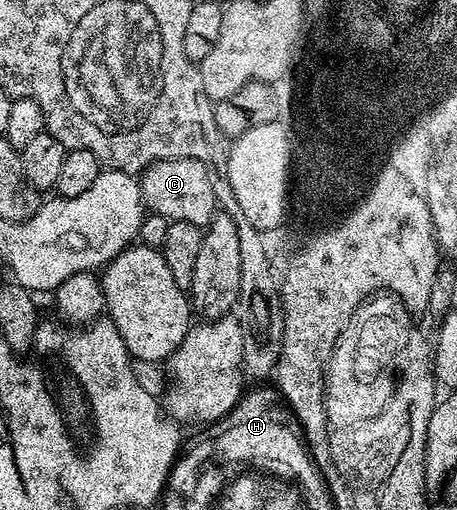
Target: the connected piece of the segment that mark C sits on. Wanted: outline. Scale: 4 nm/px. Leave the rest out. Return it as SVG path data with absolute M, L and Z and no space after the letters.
M177 158L176 160L159 160L143 169L138 177L139 189L143 195L143 203L156 216L163 216L166 220L188 220L197 227L206 229L216 215L215 192L211 189L212 169L206 168L200 160Z

